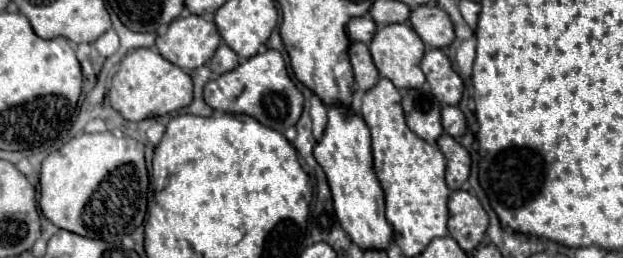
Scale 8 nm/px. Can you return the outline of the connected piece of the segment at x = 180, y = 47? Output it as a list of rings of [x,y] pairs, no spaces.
[[[201,16],[177,18],[169,28],[157,36],[157,48],[163,58],[179,68],[193,70],[203,66],[221,44],[221,34],[213,22]]]

